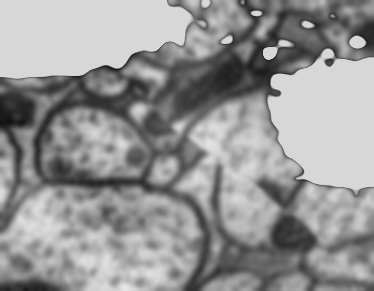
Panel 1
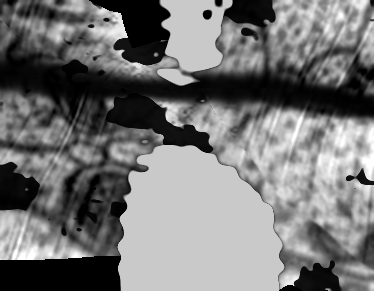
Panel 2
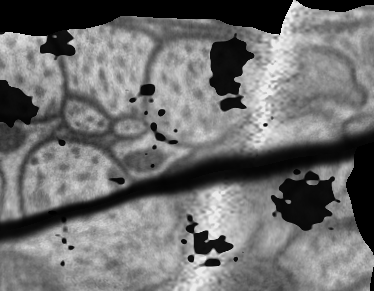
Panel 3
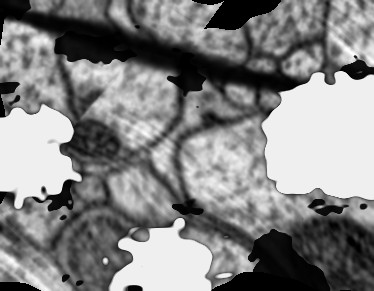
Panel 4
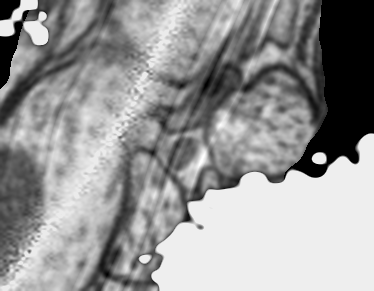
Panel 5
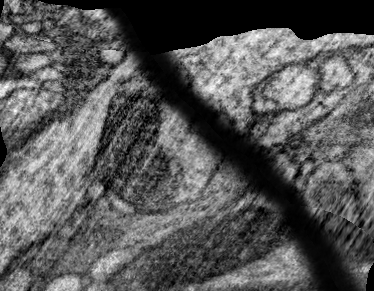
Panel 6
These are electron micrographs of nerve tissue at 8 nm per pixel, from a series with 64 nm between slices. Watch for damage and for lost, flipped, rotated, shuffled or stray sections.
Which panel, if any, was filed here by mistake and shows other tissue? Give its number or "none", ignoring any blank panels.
6

